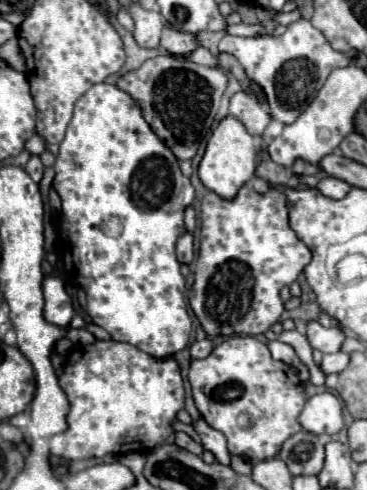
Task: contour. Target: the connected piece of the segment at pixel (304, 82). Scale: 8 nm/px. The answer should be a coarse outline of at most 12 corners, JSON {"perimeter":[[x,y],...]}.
{"perimeter":[[305,18],[281,36],[227,34],[265,90],[271,116],[291,124],[331,70],[349,66]]}

